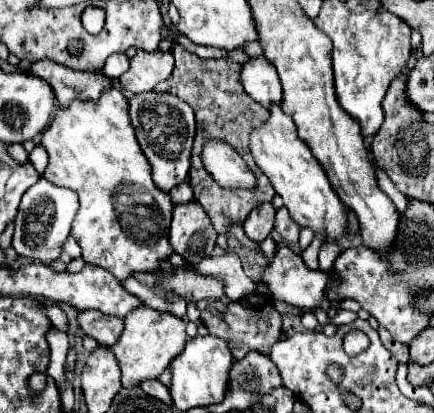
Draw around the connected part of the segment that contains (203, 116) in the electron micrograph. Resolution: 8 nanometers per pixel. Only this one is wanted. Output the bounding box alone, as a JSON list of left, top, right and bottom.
[153,44,275,234]

